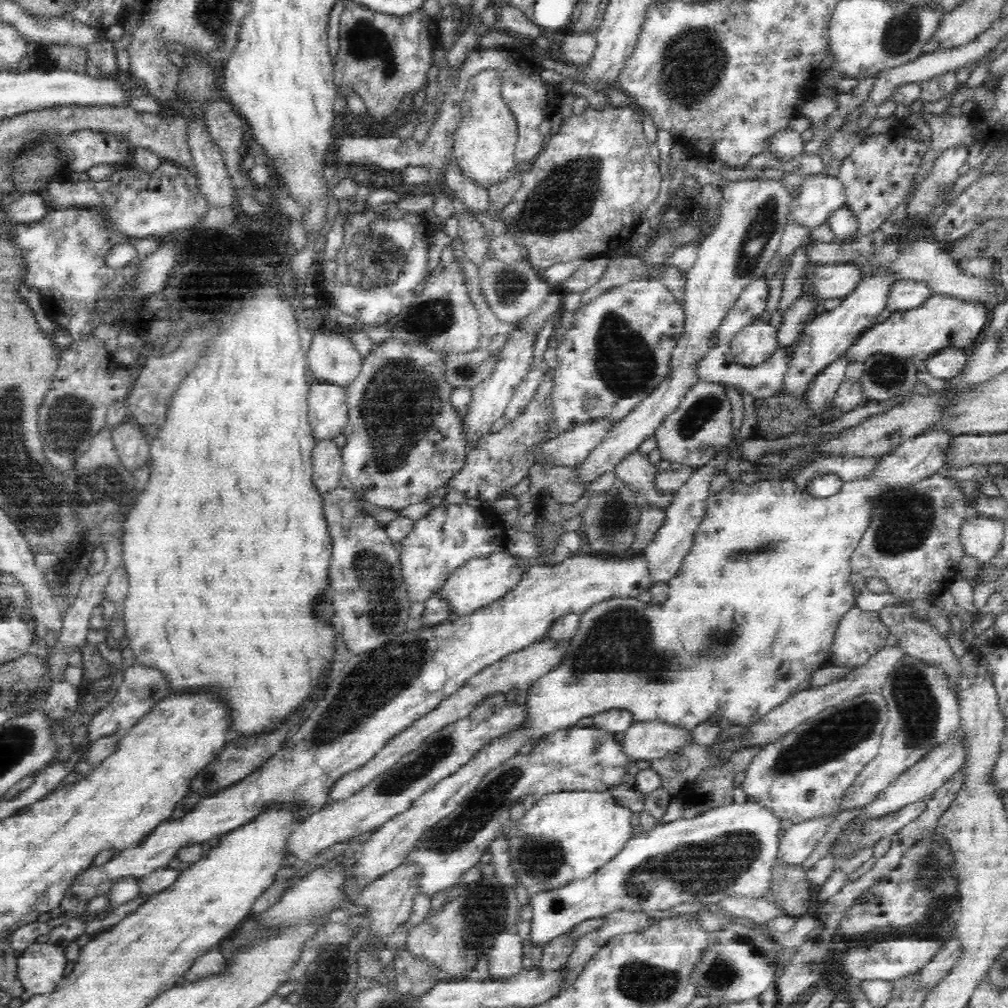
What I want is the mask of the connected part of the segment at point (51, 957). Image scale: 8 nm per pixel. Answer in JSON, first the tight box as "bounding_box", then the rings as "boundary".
{"bounding_box":[16,942,69,994],"boundary":[[[31,942],[19,951],[16,975],[25,991],[45,994],[55,990],[69,969],[64,948],[50,942]]]}

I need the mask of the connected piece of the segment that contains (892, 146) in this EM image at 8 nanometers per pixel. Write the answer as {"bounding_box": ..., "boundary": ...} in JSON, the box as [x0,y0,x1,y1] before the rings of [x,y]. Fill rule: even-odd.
{"bounding_box":[837,133,926,242],"boundary":[[[873,133],[856,144],[850,153],[840,160],[837,177],[844,183],[847,192],[845,206],[852,211],[856,219],[856,230],[842,239],[850,242],[878,230],[890,210],[902,199],[908,191],[908,178],[918,166],[922,152],[926,150],[926,143],[918,140],[902,138],[896,140],[894,135],[887,133]]]}

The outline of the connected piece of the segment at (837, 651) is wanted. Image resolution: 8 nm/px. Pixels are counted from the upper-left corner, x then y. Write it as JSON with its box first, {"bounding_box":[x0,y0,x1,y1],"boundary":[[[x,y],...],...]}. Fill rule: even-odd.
{"bounding_box":[827,608,890,669],"boundary":[[[852,608],[841,623],[832,648],[832,660],[836,661],[829,660],[827,664],[857,669],[886,647],[890,631],[876,613],[862,613]]]}

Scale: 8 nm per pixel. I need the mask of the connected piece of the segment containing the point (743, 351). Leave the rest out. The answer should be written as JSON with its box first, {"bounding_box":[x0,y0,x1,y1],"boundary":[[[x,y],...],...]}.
{"bounding_box":[730,316,776,365],"boundary":[[[760,316],[752,318],[734,334],[730,350],[734,360],[741,365],[752,365],[762,362],[774,350],[776,327],[762,320]]]}

